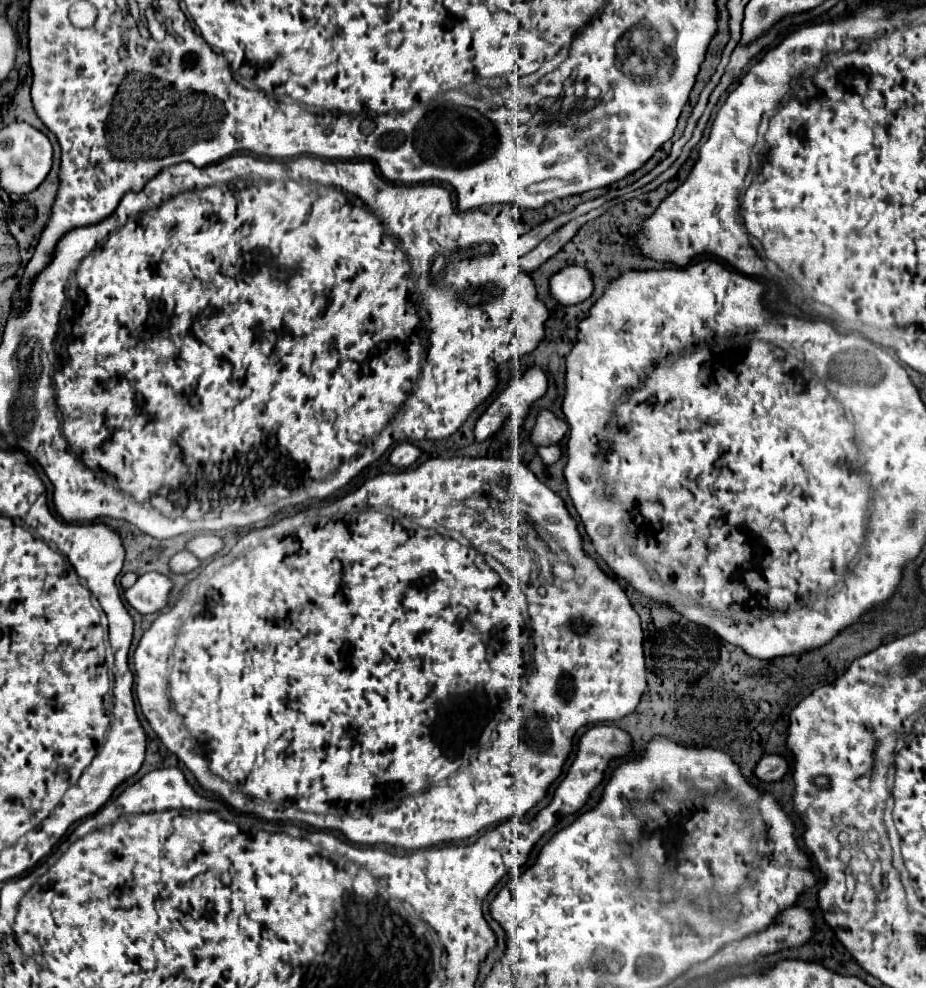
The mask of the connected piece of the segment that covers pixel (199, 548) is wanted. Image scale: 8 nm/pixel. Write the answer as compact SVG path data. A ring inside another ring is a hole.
M203 534L203 536L195 536L193 540L187 542L187 550L191 550L197 558L201 560L209 560L217 554L223 552L223 538L215 536L215 534Z

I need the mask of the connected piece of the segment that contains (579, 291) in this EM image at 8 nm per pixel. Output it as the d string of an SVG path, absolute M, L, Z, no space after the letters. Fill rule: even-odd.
M567 266L551 278L551 294L561 304L579 304L593 294L591 272L585 266Z

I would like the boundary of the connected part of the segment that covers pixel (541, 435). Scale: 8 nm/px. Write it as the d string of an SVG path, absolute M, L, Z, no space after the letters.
M541 410L537 416L537 424L531 432L531 440L535 446L551 446L551 444L559 444L563 440L563 436L567 434L569 426L565 420L557 418L553 412L549 410Z

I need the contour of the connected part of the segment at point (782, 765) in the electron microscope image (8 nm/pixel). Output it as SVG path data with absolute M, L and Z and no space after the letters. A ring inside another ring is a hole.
M765 754L755 766L755 776L763 782L777 782L785 776L787 770L789 770L789 762L783 756Z

